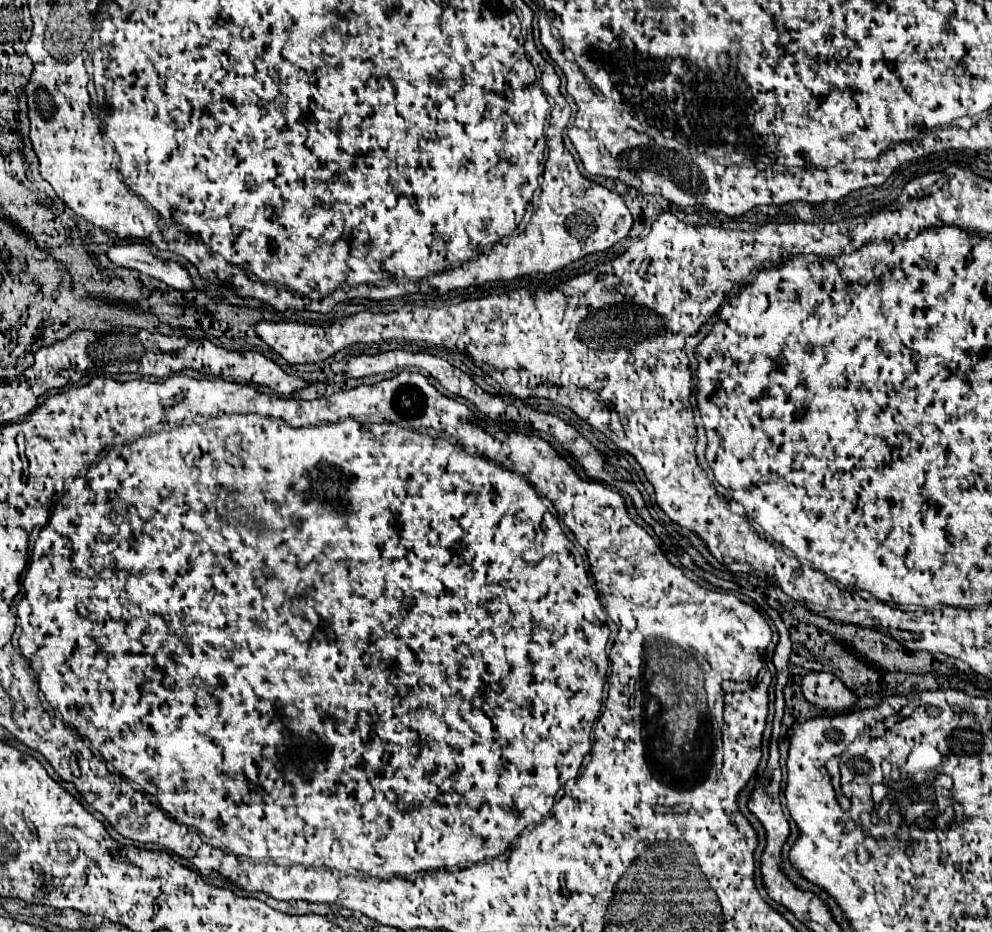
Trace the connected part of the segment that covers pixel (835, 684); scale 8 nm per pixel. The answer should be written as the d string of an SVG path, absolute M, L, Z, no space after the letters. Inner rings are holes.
M816 672L802 678L804 698L822 710L842 710L856 702L856 696L832 674Z

